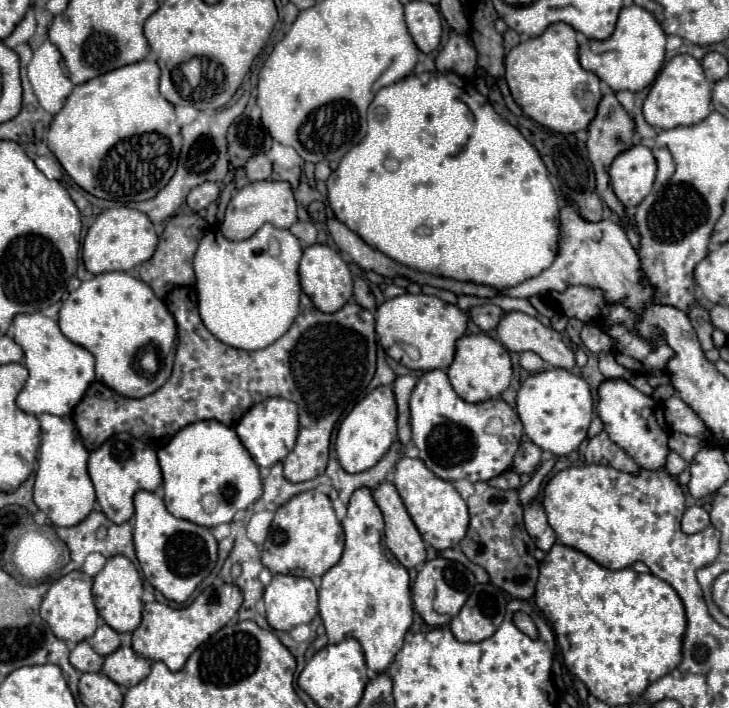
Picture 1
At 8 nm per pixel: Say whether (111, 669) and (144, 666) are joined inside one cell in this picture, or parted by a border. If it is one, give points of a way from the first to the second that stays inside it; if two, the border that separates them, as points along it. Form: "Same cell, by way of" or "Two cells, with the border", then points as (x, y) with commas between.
Same cell, by way of (120, 665), (128, 675), (138, 669)

